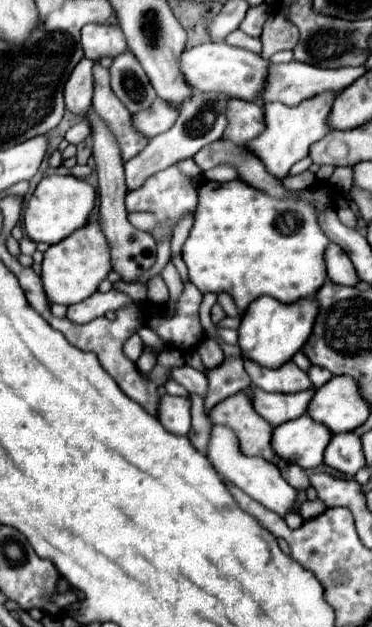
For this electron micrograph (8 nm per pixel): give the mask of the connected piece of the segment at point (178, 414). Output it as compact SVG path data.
M161 395L157 419L169 433L187 435L191 429L191 401L187 397Z

